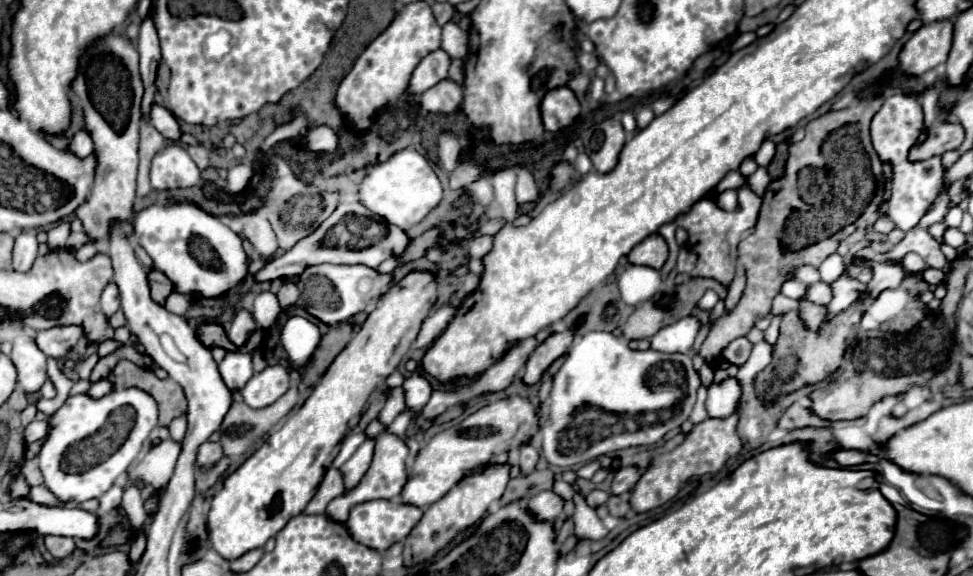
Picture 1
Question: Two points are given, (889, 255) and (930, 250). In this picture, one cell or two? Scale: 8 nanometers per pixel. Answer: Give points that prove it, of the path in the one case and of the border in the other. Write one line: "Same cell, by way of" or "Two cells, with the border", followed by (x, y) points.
Same cell, by way of (905, 247)

